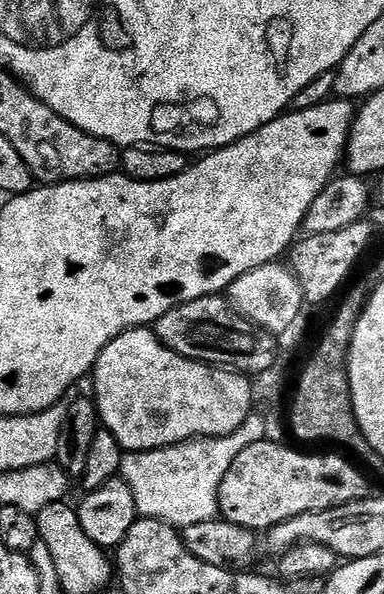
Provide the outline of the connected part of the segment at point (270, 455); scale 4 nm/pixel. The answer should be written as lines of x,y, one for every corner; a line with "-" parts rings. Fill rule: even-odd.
271,440
253,443
233,459
233,467
221,479
219,517
222,520
252,531
266,531
297,515
320,513
368,496
364,470
358,464
350,465
346,456
298,453

